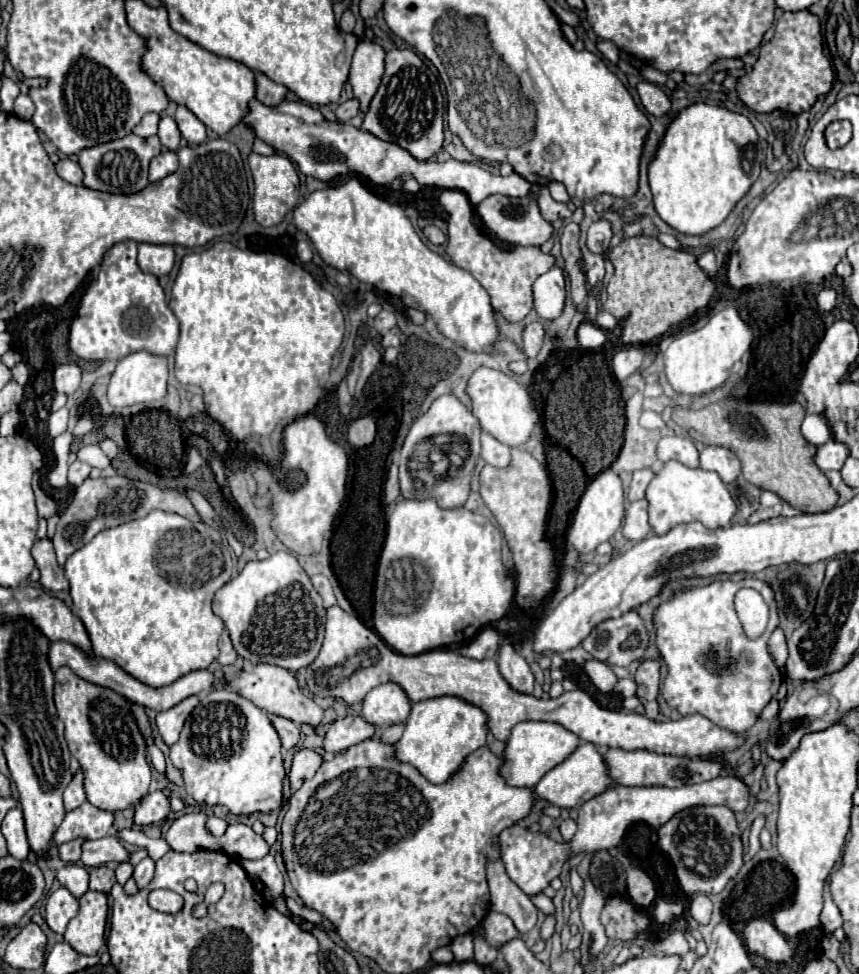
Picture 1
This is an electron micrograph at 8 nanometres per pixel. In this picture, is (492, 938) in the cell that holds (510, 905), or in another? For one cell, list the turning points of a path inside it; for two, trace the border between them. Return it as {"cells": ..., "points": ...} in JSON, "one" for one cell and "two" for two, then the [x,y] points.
{"cells":"two","points":[[491,911],[501,912],[502,914],[506,914],[506,916],[509,916],[511,918],[513,927],[519,930],[521,936]]}

